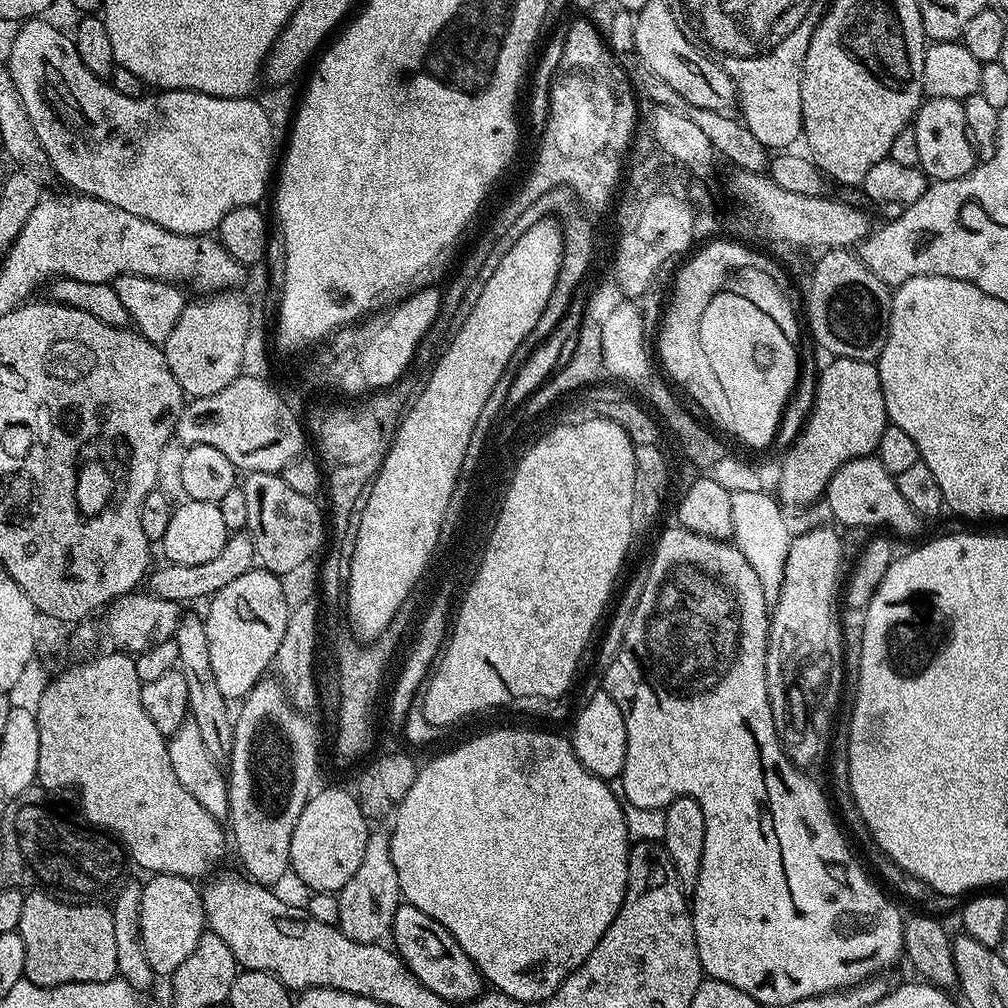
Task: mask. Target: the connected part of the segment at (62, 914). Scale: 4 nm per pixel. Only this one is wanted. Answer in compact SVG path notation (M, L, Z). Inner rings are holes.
M32 890L25 895L18 931L26 946L24 975L32 984L57 988L63 984L106 982L117 975L111 907L69 902L43 890Z

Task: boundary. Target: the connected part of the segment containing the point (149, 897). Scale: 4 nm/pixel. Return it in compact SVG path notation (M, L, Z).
M156 874L149 880L152 881L143 885L142 942L146 946L146 958L156 973L171 974L194 954L200 936L206 931L204 898L201 889L185 876Z

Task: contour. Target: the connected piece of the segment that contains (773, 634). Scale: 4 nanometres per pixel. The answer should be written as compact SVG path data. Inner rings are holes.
M825 526L811 529L793 539L788 557L786 558L786 570L784 571L784 585L780 590L780 597L774 604L774 609L770 614L768 626L768 657L766 658L766 686L768 687L768 701L770 710L774 718L776 733L780 735L780 744L784 748L785 754L797 766L808 766L812 764L820 755L829 751L829 741L833 734L833 724L836 721L836 712L839 710L841 696L846 687L846 671L844 662L844 632L845 625L842 623L842 572L840 576L840 563L844 560L844 544L840 541L840 536L835 532L837 529L832 526Z

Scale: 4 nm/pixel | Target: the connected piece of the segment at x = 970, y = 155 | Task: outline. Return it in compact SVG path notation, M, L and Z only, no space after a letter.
M928 98L921 103L910 125L918 141L918 166L929 181L953 180L970 174L978 163L968 137L964 105L954 98Z

